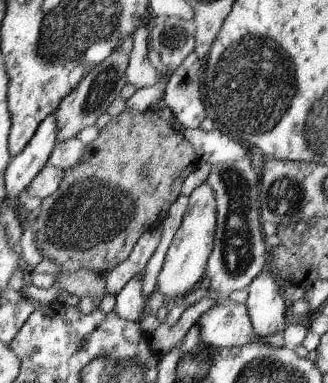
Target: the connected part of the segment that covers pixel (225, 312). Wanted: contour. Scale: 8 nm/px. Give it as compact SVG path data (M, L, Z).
M234 302L209 308L196 322L206 346L230 348L263 341L253 332L246 304Z

